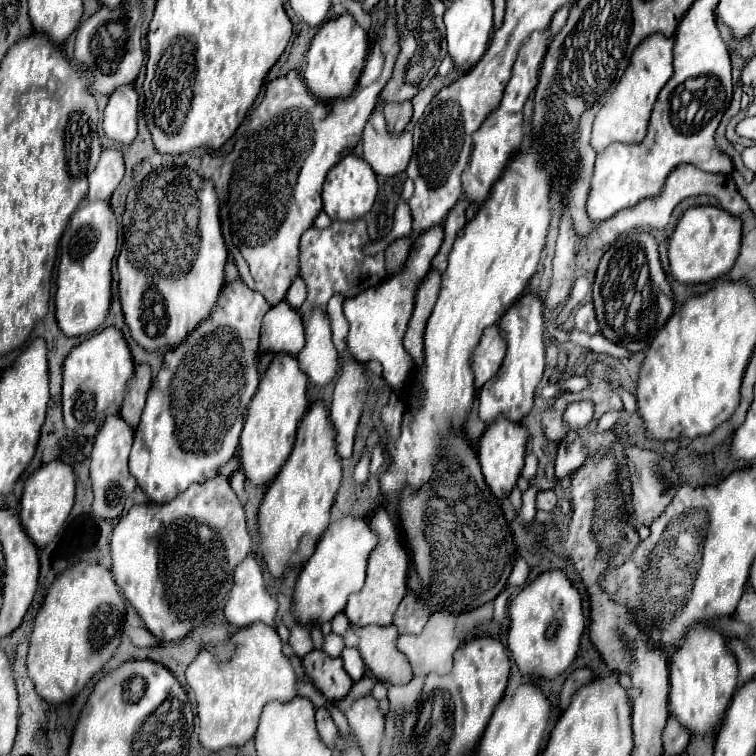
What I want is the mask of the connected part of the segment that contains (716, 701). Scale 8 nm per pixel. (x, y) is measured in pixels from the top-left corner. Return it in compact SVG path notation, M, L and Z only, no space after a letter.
M694 624L694 628L686 632L686 640L682 640L670 656L670 710L684 728L706 734L722 722L736 690L736 680L736 656L728 648L726 638L710 624Z

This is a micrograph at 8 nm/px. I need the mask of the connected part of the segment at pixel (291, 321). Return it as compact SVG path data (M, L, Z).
M284 300L272 306L262 320L260 354L288 352L296 356L304 346L304 328L298 310L290 308Z

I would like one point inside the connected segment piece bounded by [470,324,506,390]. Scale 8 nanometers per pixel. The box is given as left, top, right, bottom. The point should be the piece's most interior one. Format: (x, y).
(486, 359)

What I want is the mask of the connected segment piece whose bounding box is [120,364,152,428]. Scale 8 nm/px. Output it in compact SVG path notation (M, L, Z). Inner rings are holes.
M138 364L134 368L134 376L126 388L126 396L124 396L124 402L122 402L122 408L120 408L120 416L132 426L136 428L138 426L138 420L140 420L140 414L142 414L142 408L146 404L146 394L152 386L152 372L150 372L150 366L148 364Z

